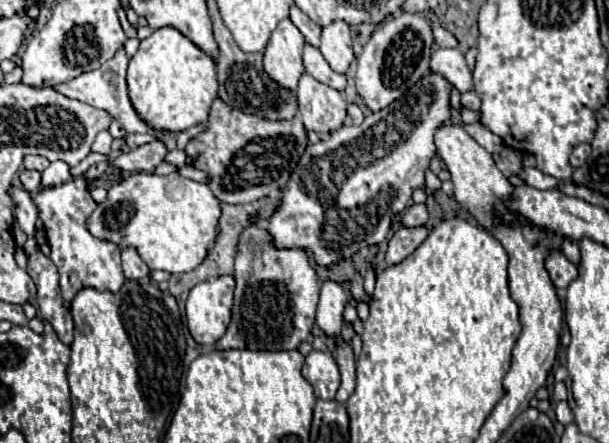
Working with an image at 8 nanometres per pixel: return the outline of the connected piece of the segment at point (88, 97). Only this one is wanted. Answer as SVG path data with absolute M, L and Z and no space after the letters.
M120 47L112 59L108 59L104 65L100 65L100 69L94 69L90 73L82 73L80 77L76 77L68 83L56 85L54 89L60 91L62 95L70 97L70 99L76 99L76 101L82 101L82 103L88 103L92 107L108 111L118 123L122 123L122 127L128 133L154 133L154 135L160 135L160 131L154 131L152 127L148 127L138 117L138 113L134 111L134 107L130 103L130 97L128 97L128 87L126 87L126 67L128 67L128 57L126 57L124 49Z

